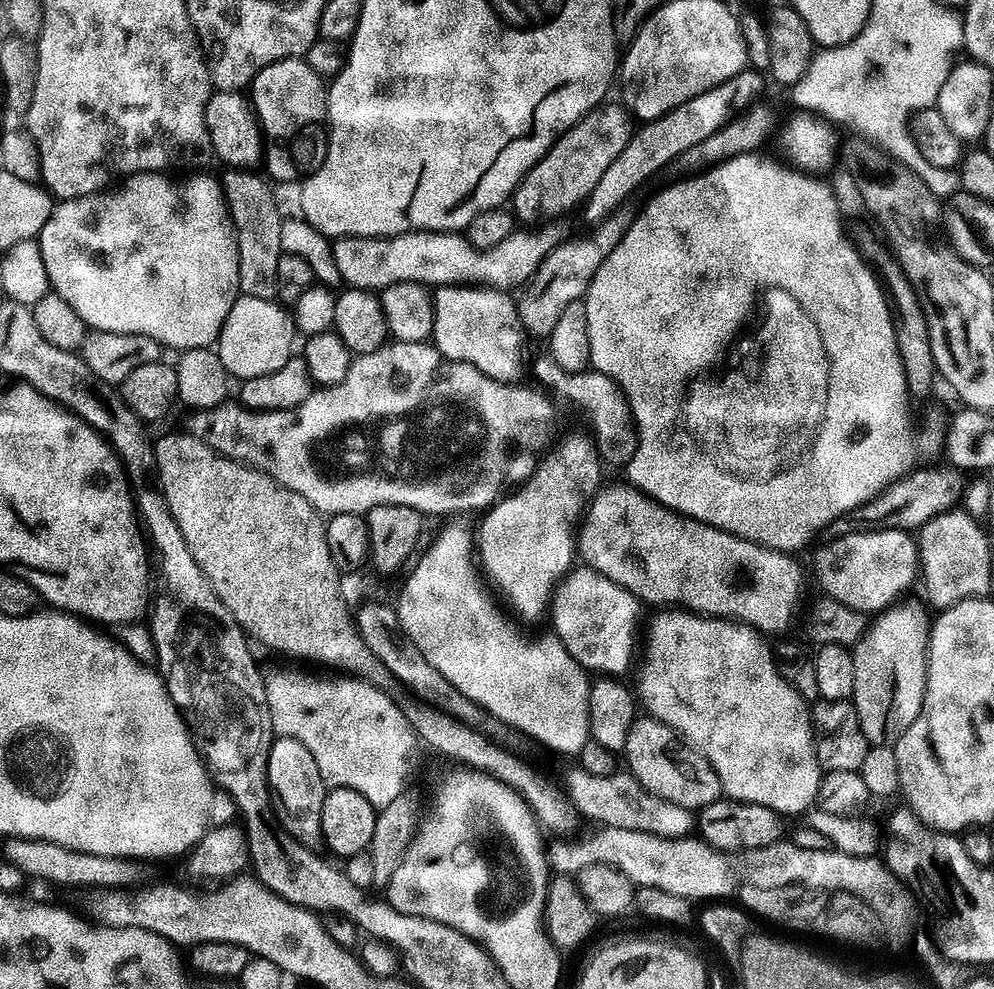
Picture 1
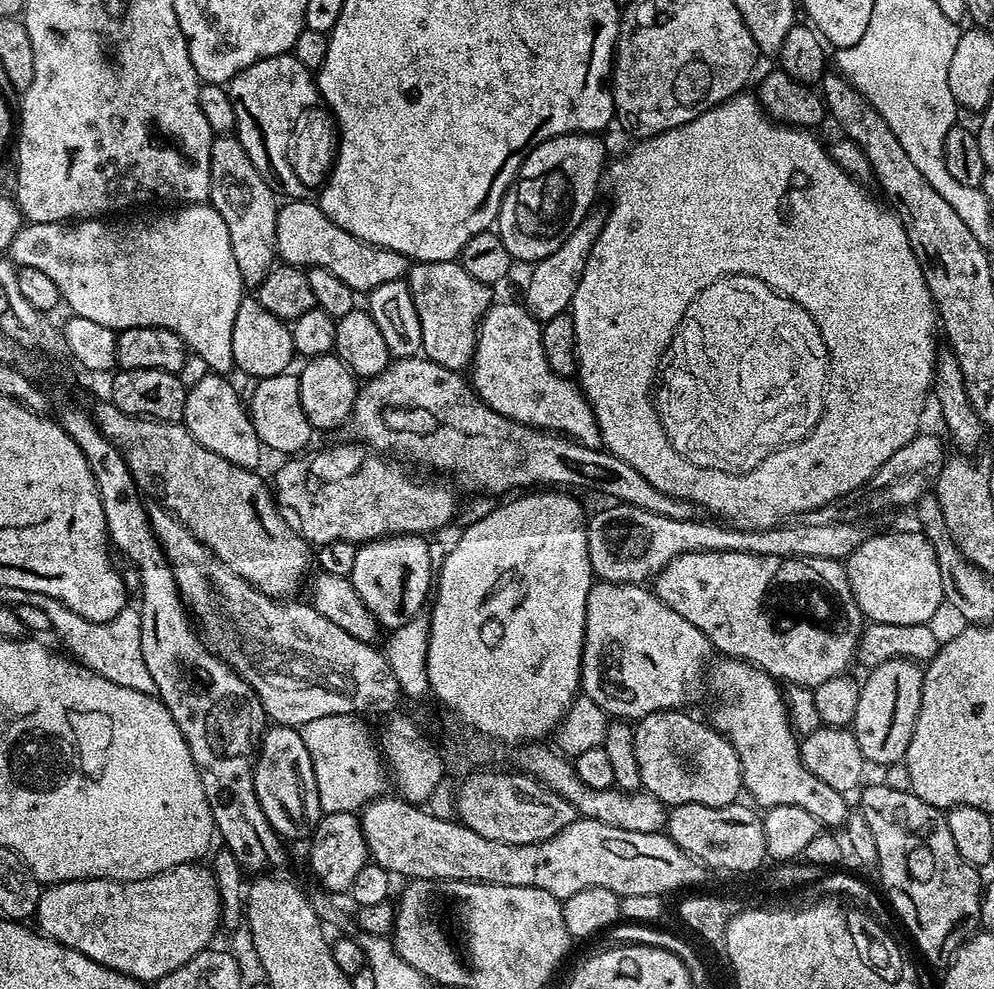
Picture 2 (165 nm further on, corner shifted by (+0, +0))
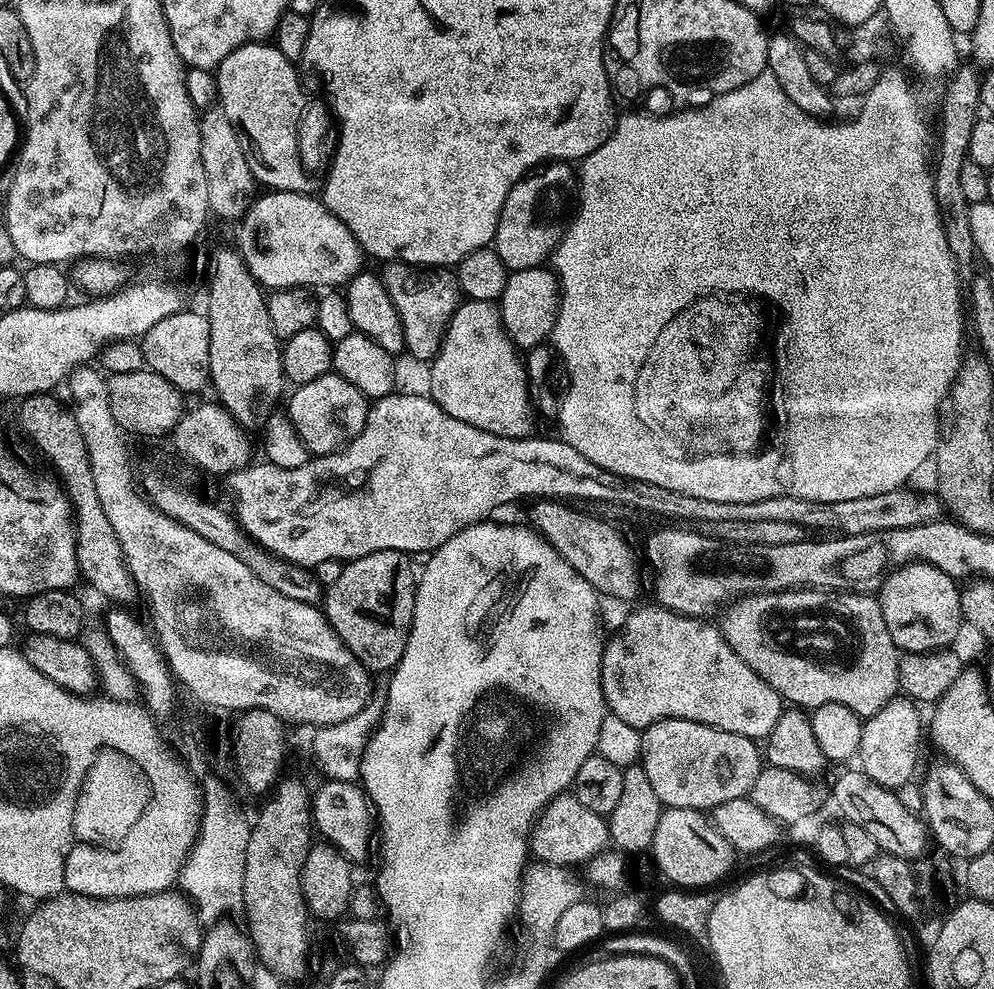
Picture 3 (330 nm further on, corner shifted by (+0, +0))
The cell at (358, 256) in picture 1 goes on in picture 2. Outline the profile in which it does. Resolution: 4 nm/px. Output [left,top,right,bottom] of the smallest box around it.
[276,199,410,294]

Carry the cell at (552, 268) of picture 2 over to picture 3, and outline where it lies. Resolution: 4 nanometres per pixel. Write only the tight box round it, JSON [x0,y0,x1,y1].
[498,267,560,349]

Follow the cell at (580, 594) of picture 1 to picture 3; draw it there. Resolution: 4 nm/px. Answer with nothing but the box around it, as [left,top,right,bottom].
[600,606,782,741]

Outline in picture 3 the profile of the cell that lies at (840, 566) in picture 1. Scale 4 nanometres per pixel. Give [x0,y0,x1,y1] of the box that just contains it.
[878,562,962,653]

